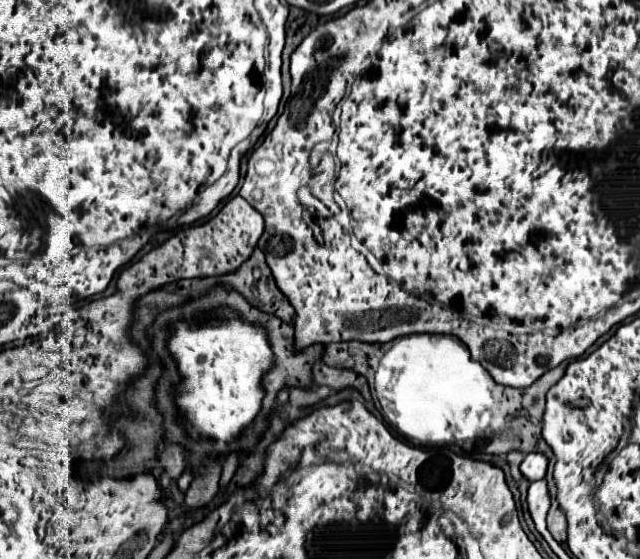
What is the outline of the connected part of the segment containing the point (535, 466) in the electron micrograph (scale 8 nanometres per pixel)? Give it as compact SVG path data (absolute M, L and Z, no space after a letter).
M531 452L523 458L521 462L521 472L523 476L529 480L529 482L535 482L535 480L541 480L545 478L545 472L547 472L547 458L541 454L541 452Z

